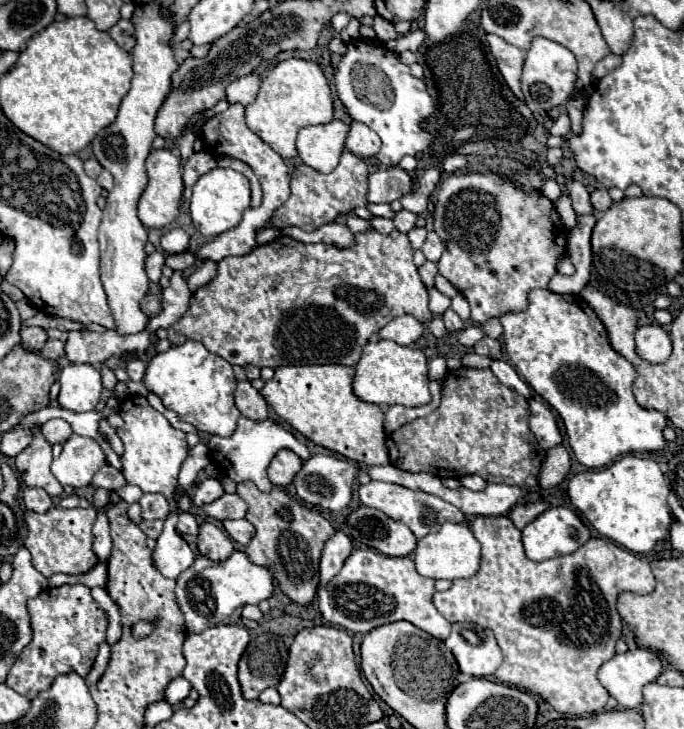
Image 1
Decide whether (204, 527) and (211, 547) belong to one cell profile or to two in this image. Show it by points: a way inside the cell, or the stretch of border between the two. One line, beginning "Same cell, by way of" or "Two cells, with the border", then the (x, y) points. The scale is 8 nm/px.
Same cell, by way of (209, 540)

